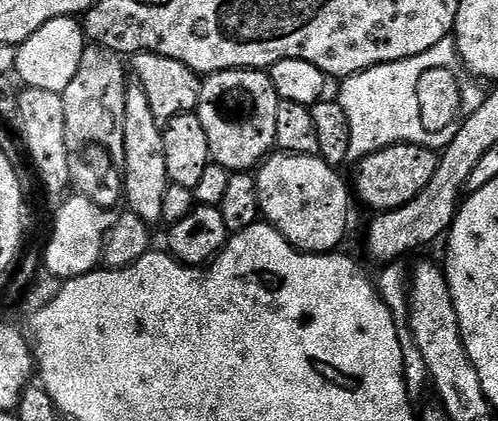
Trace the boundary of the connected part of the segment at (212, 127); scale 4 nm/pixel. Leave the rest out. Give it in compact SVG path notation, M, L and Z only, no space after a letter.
M225 69L211 73L202 82L200 99L196 110L204 132L208 134L208 151L213 164L230 170L231 173L249 173L275 152L276 111L278 110L278 92L272 87L269 72L260 69Z

